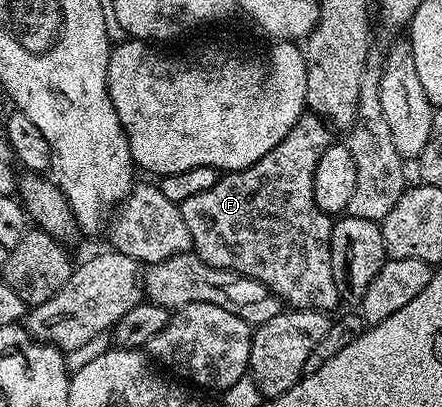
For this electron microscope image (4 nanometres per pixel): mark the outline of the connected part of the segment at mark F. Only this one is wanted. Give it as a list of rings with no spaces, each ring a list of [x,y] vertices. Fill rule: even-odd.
[[[305,115],[295,124],[293,131],[289,131],[289,135],[285,135],[285,139],[281,139],[281,143],[277,143],[277,147],[273,147],[273,151],[269,151],[269,155],[261,155],[261,159],[257,159],[257,163],[244,169],[224,172],[219,181],[213,183],[213,187],[209,187],[209,191],[200,191],[197,195],[178,202],[181,219],[185,219],[185,227],[189,227],[193,252],[213,267],[231,269],[249,279],[257,279],[257,283],[265,283],[265,287],[269,287],[269,291],[273,291],[279,296],[280,302],[287,304],[288,301],[288,306],[291,309],[315,309],[318,313],[330,314],[331,309],[341,305],[337,283],[333,283],[333,259],[331,258],[331,226],[333,221],[328,214],[321,211],[321,207],[317,207],[317,199],[313,199],[313,175],[317,171],[317,159],[321,159],[321,155],[325,155],[325,151],[329,151],[329,147],[333,143],[331,133],[333,134],[332,126],[328,125],[322,117]]]

